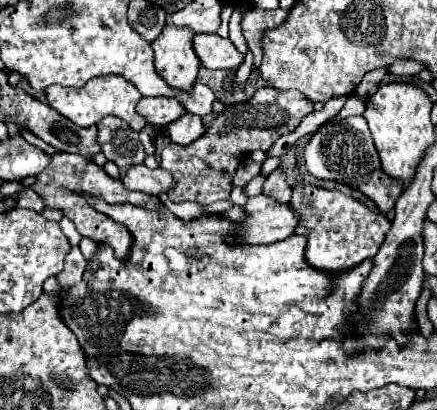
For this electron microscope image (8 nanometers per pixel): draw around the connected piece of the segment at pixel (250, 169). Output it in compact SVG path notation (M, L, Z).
M247 159L237 169L232 178L233 187L245 187L254 177L261 173L262 164Z

